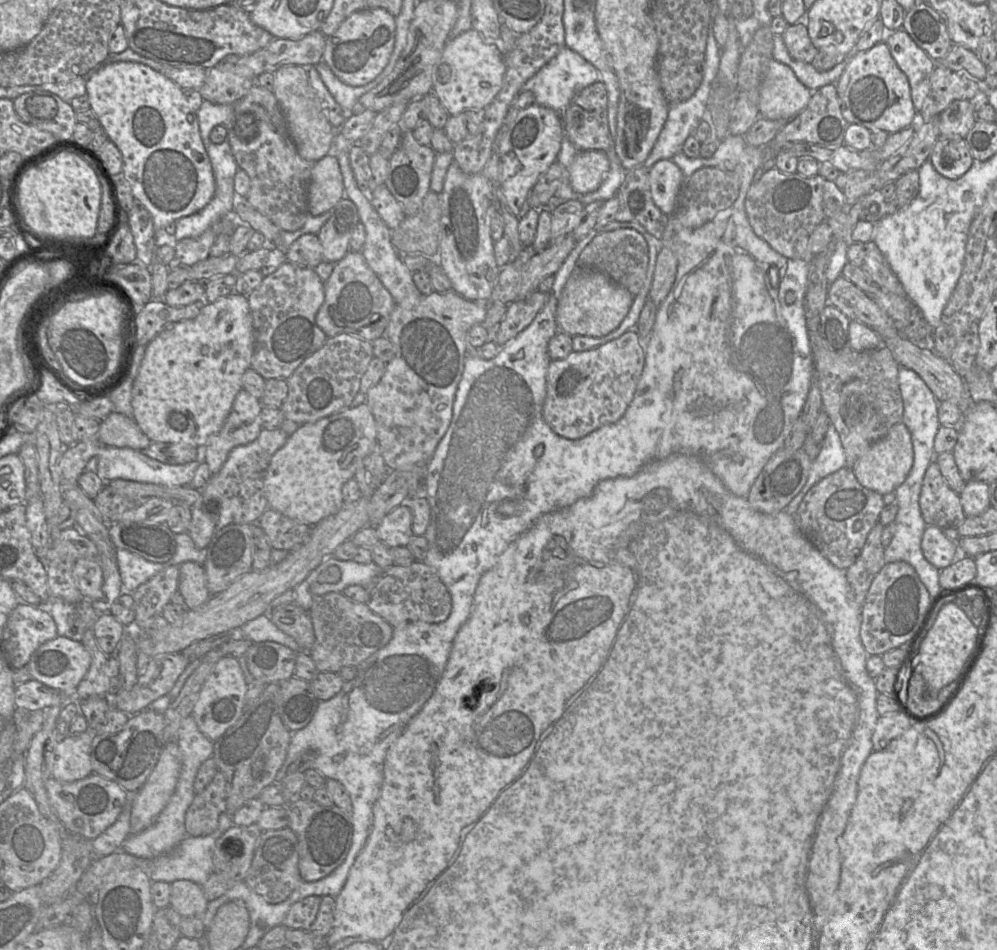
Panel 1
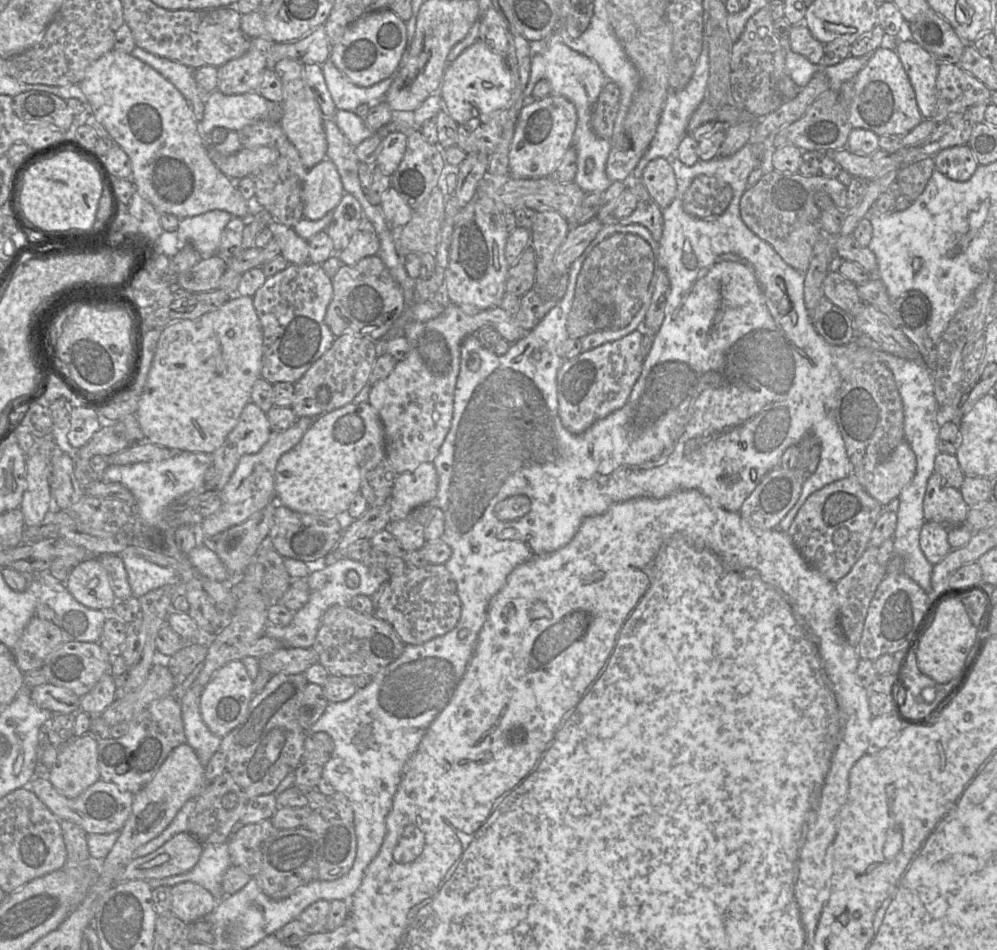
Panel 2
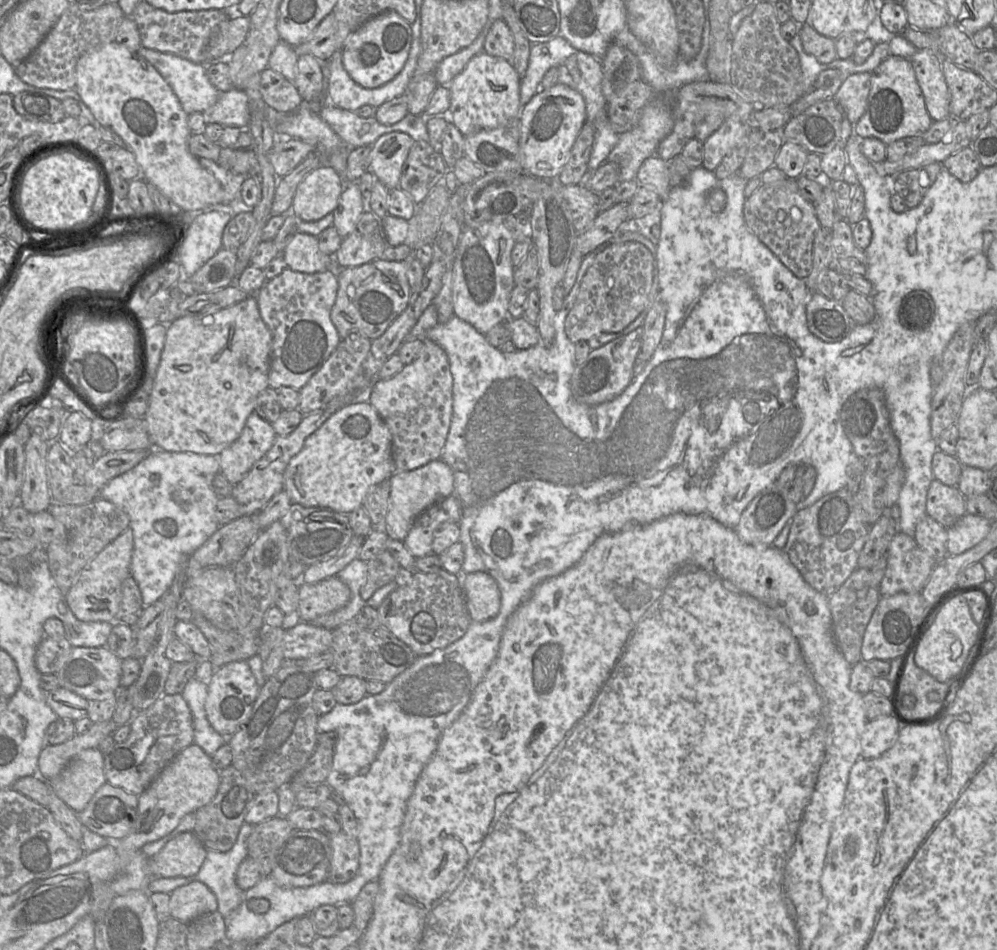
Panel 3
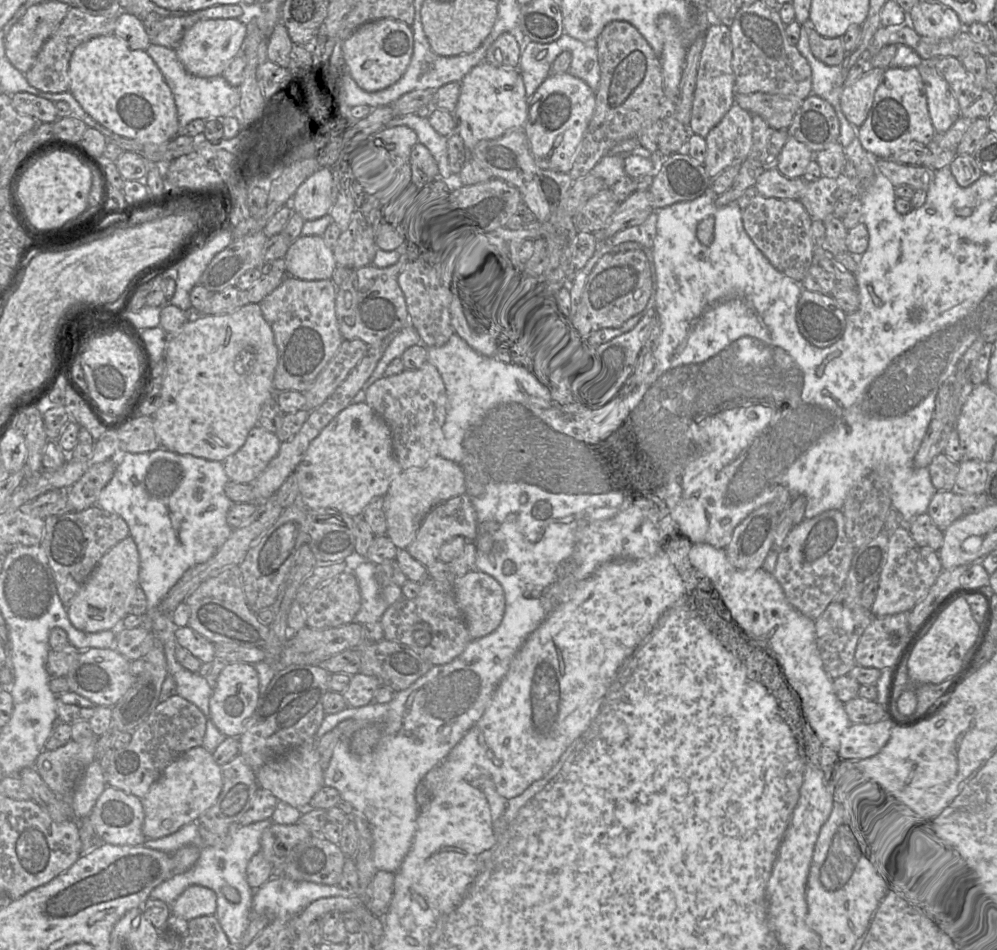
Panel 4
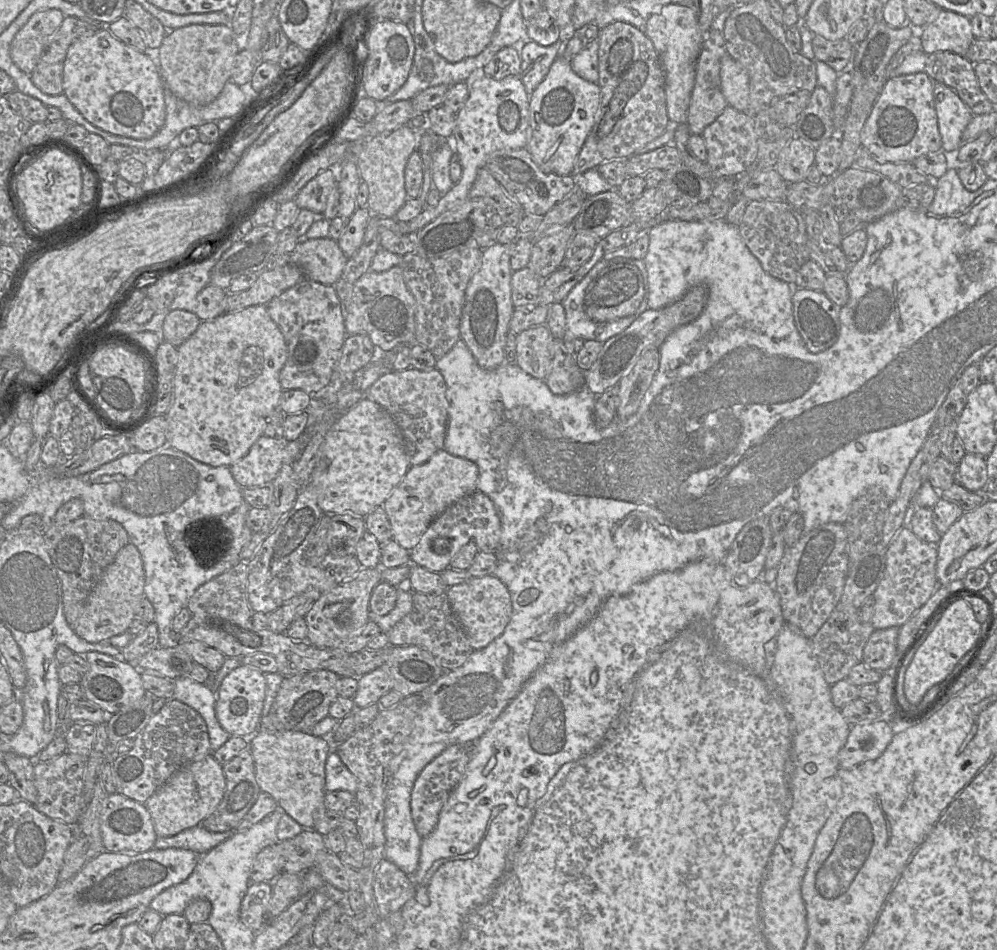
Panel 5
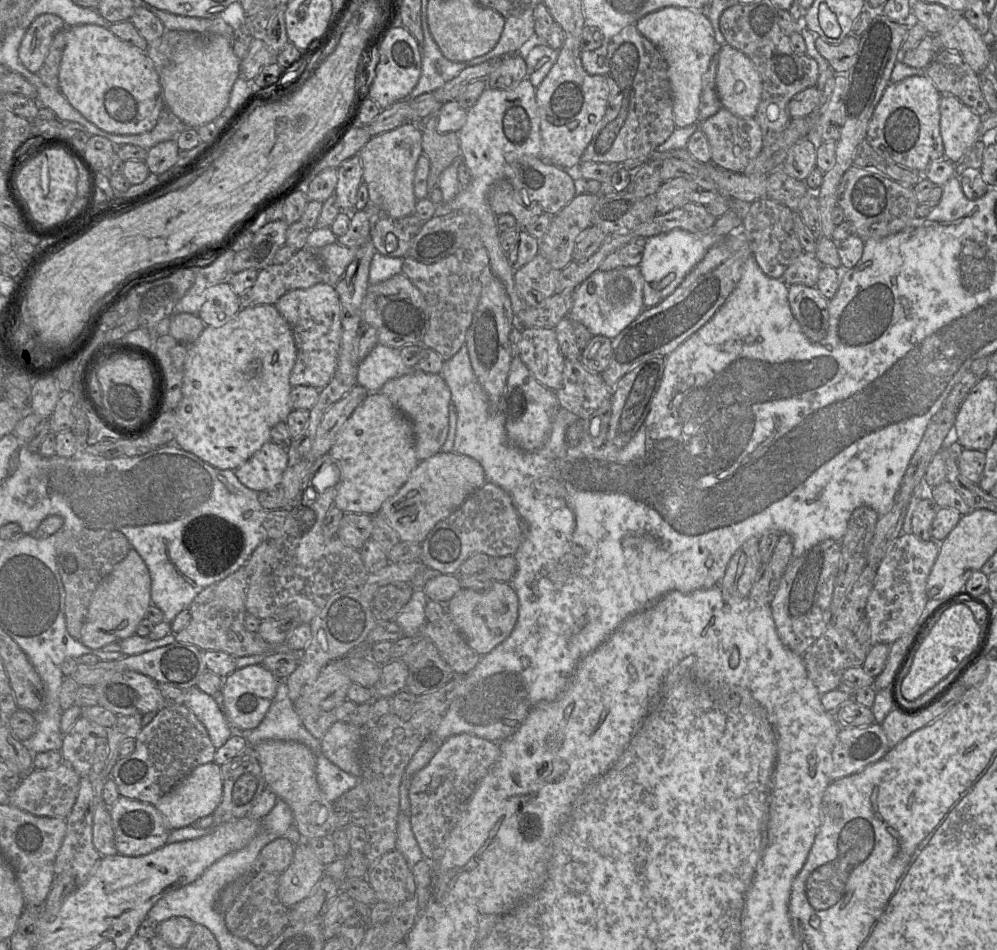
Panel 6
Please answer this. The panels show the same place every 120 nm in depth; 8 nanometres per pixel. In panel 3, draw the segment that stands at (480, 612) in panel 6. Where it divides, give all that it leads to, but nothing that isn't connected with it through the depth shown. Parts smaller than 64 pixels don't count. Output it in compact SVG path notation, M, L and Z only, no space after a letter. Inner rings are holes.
M472 572L462 577L467 609L473 621L483 622L496 617L501 594L496 580L485 572Z

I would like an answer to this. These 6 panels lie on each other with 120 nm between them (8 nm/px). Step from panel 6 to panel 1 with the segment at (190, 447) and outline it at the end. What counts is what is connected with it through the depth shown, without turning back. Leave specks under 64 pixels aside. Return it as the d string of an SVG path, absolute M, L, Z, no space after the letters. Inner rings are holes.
M231 293L213 303L203 304L200 313L193 319L177 322L173 325L166 325L147 345L144 358L141 362L138 374L133 382L131 405L133 408L133 420L141 431L151 442L185 443L193 447L203 447L209 437L217 433L224 425L234 399L242 388L242 376L251 367L251 359L254 351L254 330L252 314L250 311L247 296Z

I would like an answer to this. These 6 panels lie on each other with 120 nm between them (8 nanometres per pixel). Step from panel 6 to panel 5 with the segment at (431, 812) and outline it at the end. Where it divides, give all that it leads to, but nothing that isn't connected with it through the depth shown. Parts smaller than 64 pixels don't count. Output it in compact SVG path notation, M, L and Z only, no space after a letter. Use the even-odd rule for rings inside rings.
M475 744L451 745L428 763L415 780L411 793L411 814L422 838L429 836L436 828L443 806L467 774L474 751Z

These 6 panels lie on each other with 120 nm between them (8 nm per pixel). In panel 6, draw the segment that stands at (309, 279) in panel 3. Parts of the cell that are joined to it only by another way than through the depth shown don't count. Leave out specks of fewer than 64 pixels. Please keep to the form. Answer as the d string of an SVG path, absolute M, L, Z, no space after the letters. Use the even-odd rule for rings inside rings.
M321 282L307 289L292 290L274 306L289 323L296 344L297 358L290 384L292 387L306 385L323 389L334 376L342 336L341 304L335 287Z

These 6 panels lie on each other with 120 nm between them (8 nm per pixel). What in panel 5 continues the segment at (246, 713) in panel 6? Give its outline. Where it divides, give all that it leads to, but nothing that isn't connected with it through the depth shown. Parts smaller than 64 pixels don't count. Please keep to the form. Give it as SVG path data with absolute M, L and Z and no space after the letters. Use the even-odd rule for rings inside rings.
M249 665L235 668L223 679L217 693L215 711L220 725L231 736L255 734L260 726L265 695L266 680L262 671Z

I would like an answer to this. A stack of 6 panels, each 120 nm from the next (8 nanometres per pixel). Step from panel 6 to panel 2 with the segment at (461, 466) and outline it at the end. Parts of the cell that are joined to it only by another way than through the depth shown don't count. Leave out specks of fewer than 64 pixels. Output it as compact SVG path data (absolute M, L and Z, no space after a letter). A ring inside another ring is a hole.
M433 463L420 464L414 471L398 475L392 488L390 522L405 519L418 506L434 503L437 491L438 475Z

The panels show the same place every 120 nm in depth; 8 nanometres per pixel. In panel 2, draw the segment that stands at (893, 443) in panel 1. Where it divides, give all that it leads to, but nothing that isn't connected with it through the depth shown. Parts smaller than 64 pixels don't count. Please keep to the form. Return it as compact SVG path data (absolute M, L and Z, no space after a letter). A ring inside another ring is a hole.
M904 439L892 453L881 461L870 475L866 492L882 506L898 498L916 471L915 455Z

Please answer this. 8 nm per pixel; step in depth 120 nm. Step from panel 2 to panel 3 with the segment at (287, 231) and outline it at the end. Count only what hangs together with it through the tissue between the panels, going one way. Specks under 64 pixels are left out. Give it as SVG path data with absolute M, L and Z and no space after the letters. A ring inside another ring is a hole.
M296 232L281 256L287 268L308 274L330 269L334 260L334 255L320 251L317 237L302 232Z

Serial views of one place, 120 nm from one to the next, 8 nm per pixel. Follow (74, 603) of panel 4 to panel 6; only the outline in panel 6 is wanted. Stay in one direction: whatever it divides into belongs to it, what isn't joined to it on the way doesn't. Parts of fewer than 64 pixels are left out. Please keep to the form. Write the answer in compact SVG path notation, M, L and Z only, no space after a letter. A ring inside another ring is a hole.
M131 547L127 556L96 589L82 628L81 643L91 649L102 649L136 634L136 629L151 604L149 570L138 552Z

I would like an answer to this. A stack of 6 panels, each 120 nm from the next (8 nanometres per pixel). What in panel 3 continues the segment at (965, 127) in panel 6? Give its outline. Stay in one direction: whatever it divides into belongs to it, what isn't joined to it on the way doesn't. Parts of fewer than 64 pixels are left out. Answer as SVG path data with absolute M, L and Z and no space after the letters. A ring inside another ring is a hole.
M917 49L909 59L929 116L933 122L947 119L950 93L941 67L942 56L928 49Z

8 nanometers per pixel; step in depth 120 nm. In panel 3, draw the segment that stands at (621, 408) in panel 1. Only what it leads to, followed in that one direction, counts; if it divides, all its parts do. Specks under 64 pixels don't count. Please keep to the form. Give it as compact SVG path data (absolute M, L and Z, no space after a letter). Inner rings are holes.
M642 326L602 347L591 350L584 362L577 364L570 378L571 394L579 403L590 406L611 401L619 396L634 379L633 366L640 353Z

